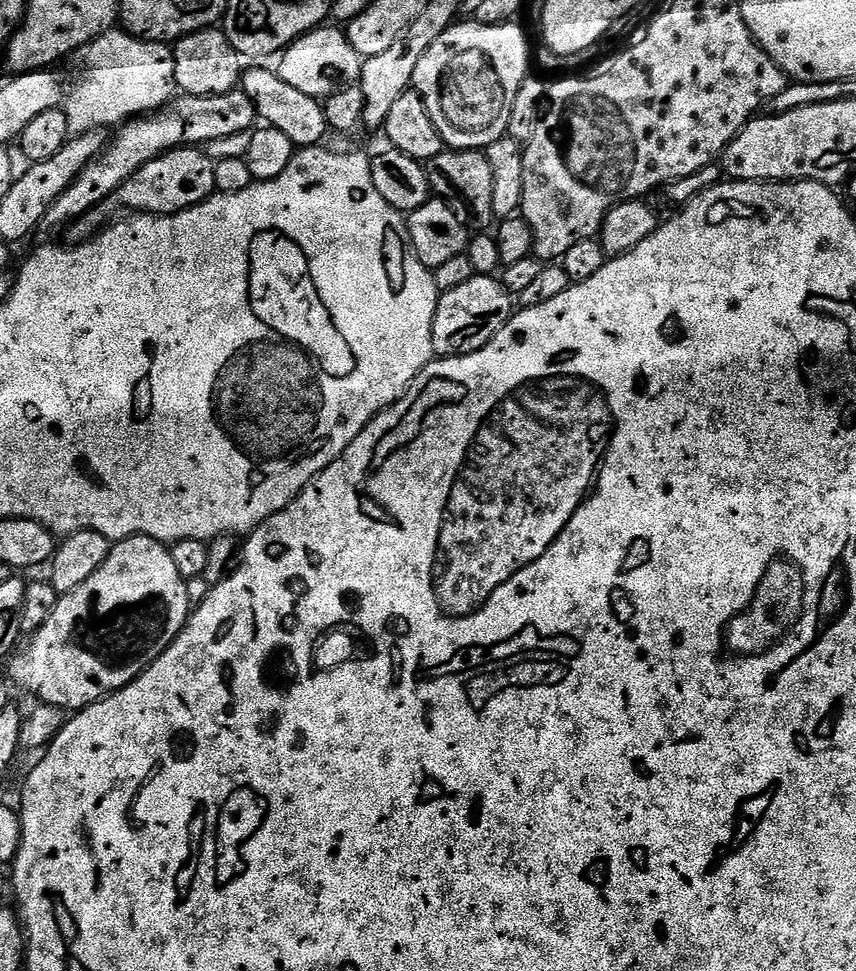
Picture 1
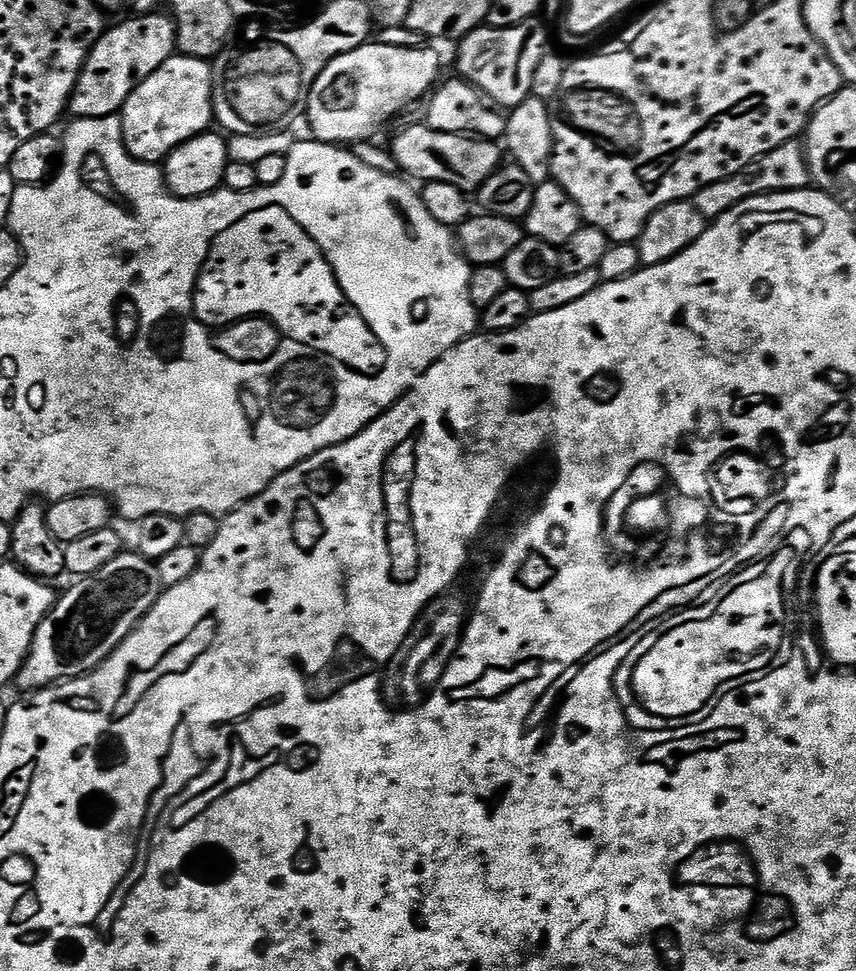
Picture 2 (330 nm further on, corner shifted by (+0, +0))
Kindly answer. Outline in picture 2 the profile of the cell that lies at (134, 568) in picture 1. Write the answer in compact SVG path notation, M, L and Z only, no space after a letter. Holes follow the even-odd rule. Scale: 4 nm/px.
M135 550L121 551L120 556L114 558L114 562L106 562L102 570L89 576L81 576L73 584L76 585L65 596L63 593L57 599L34 634L28 656L14 681L15 687L24 688L20 690L25 693L34 692L37 688L48 688L62 680L73 680L75 676L92 672L140 625L140 619L155 606L162 591L155 563Z

